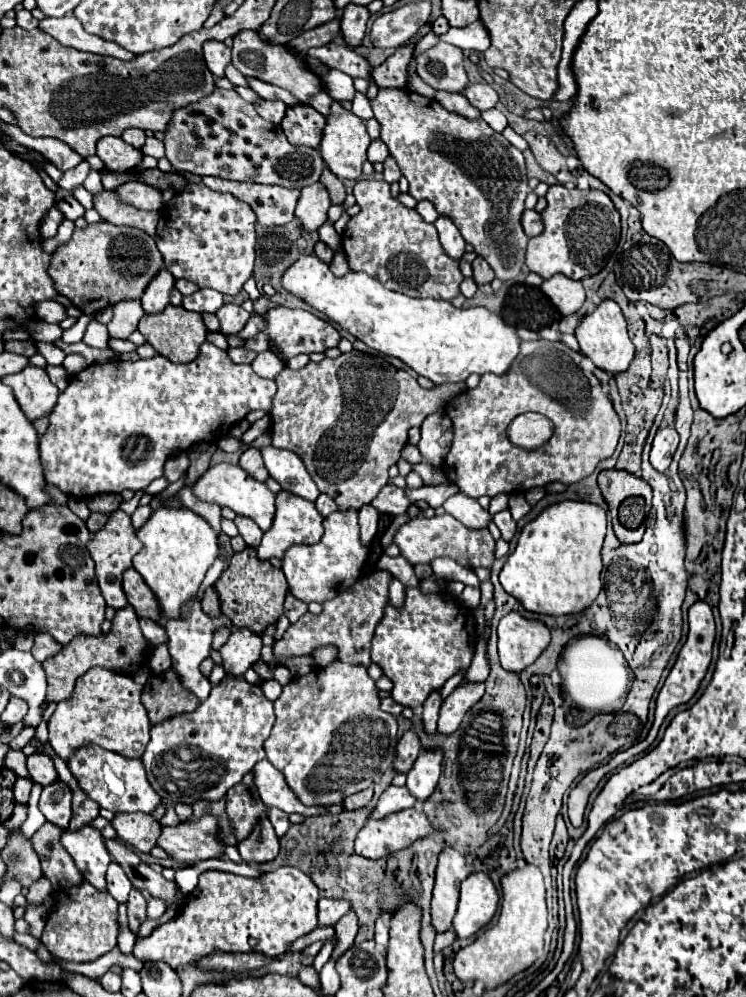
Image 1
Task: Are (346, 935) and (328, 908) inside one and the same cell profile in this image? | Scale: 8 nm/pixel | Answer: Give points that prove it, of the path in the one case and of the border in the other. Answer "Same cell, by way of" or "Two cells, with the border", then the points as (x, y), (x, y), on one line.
Two cells, with the border (334, 926), (343, 918), (343, 915), (346, 915), (350, 910), (352, 910)

